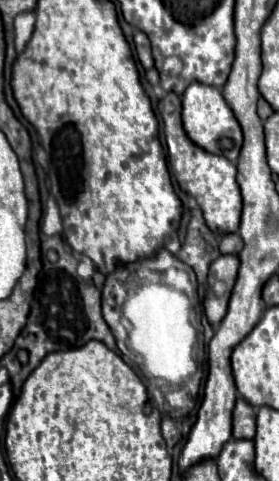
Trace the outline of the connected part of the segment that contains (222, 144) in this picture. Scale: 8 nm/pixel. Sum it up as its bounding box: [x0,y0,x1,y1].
[182,82,242,162]

